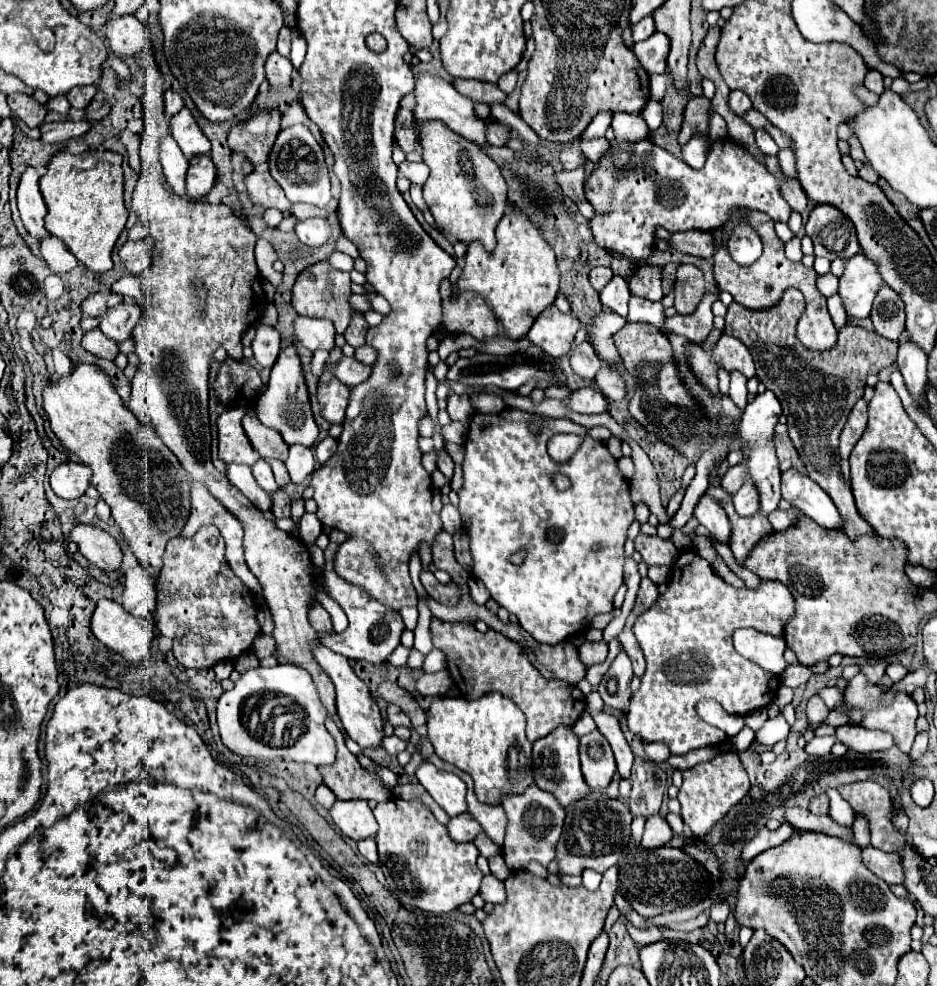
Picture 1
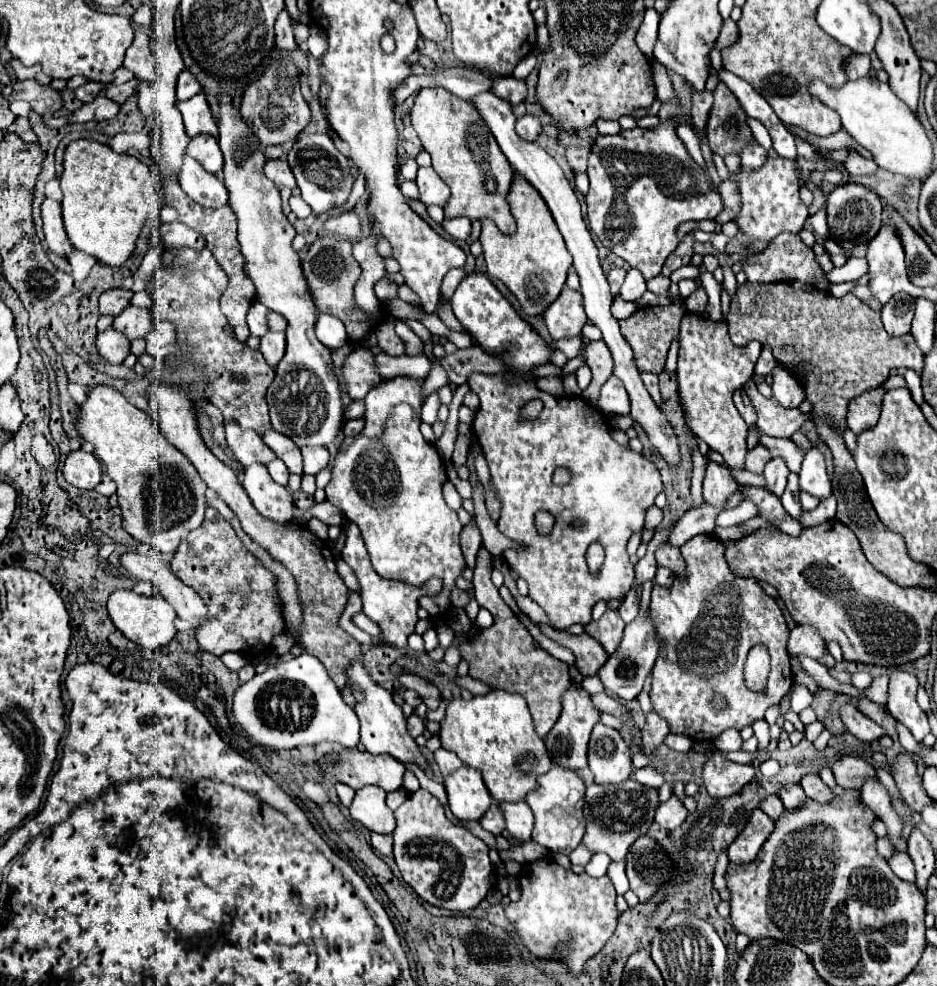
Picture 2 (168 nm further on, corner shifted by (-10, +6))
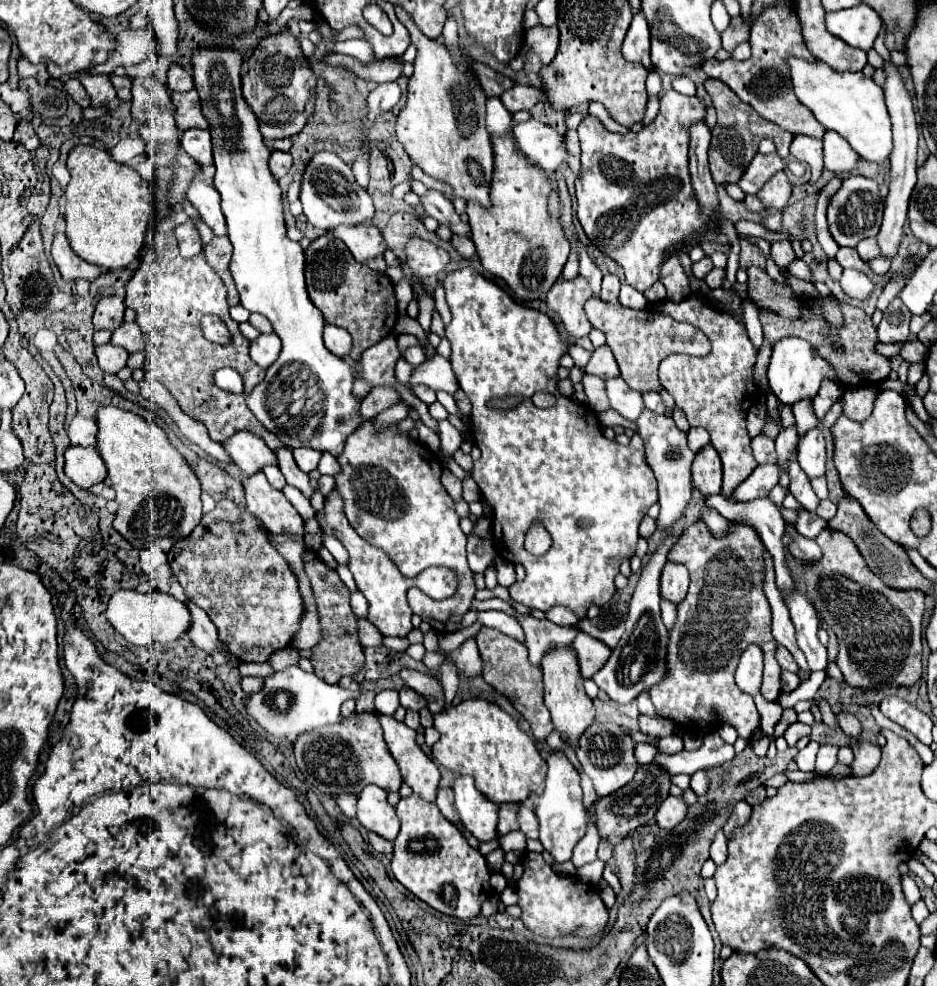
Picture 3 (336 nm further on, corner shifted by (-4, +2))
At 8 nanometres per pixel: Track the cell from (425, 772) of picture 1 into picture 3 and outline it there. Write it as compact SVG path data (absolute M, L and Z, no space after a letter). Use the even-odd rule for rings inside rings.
M457 776L453 784L455 794L455 810L463 822L463 826L477 840L493 840L497 838L497 810L499 806L489 802L473 784L471 776Z

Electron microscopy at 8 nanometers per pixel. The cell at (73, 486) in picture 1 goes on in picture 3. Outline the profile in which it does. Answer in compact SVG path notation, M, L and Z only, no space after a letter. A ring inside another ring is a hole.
M69 446L69 450L65 450L65 474L73 484L89 490L93 484L105 480L107 466L101 456L95 454L95 448Z

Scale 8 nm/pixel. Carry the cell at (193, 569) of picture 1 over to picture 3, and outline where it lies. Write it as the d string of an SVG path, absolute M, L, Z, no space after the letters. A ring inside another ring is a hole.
M231 500L217 502L215 510L205 514L199 526L187 538L181 538L167 556L171 572L183 586L185 596L207 612L217 626L219 642L241 662L267 662L267 658L275 650L285 648L299 630L303 606L295 576L273 546L265 542L265 528L261 522L257 522L257 518L253 518L247 510L237 508Z

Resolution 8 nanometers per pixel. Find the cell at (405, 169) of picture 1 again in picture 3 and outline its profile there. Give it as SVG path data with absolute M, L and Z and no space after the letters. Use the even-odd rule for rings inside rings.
M429 188L427 194L421 198L421 204L423 204L427 216L435 218L439 224L447 224L453 230L453 234L459 234L459 236L469 234L469 224L461 222L461 218L457 216L457 212L453 208L453 202L449 198L445 198L445 194L441 194L439 190Z

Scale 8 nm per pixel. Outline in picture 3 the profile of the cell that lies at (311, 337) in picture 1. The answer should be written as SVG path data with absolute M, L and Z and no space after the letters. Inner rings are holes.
M325 324L325 330L323 330L323 340L325 340L325 346L331 354L343 358L345 354L349 354L349 346L351 346L351 338L345 330L333 326L333 324Z

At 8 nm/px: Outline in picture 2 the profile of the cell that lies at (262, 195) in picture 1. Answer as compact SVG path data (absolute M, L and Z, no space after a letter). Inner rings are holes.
M283 158L267 160L267 164L265 164L265 176L269 180L273 180L277 186L295 188L295 176L291 174L291 168L287 166L287 160L283 160Z

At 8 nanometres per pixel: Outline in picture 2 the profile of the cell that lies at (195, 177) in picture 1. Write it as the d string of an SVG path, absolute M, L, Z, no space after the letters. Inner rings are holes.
M197 134L195 138L191 138L191 142L187 146L187 154L191 158L195 158L211 174L215 174L223 168L223 154L221 154L221 148L219 148L215 136Z

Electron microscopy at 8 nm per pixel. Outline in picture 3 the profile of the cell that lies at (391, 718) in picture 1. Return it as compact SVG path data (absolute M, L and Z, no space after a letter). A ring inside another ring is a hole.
M407 686L399 690L399 696L401 696L401 706L405 710L421 710L421 708L425 708L425 700L421 696L417 696L415 690L409 690Z

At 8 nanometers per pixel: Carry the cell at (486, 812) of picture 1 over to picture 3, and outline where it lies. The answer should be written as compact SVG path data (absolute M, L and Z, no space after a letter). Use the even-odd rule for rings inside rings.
M527 804L519 806L519 810L517 810L517 822L519 822L519 830L527 838L537 838L537 816L533 814L533 810Z

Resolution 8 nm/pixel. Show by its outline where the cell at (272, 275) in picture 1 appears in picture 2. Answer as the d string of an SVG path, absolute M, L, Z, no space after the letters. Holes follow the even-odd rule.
M193 158L183 160L179 184L189 198L205 208L221 208L227 204L227 190L223 182L213 174L207 174L203 166L199 166L199 162L195 162Z

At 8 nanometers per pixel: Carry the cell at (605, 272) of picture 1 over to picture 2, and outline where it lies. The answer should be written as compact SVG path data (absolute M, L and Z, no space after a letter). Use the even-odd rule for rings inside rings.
M613 268L613 270L607 274L607 278L609 278L609 284L611 284L611 294L617 296L617 294L619 294L619 288L621 288L621 284L623 284L623 280L625 280L625 270L623 270L623 268Z

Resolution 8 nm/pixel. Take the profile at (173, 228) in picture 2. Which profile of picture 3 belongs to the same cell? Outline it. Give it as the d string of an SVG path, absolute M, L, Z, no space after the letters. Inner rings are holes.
M185 222L181 226L177 226L175 230L175 236L177 236L177 242L179 242L179 250L181 250L181 256L183 258L193 258L201 252L203 248L203 242L199 238L199 232L197 228L191 224L191 222Z

